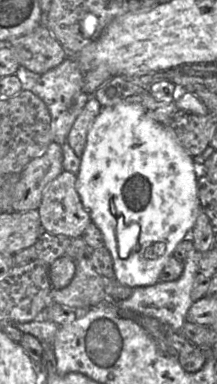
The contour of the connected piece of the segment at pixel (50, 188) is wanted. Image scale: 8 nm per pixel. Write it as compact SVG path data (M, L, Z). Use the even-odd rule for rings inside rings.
M63 170L45 187L37 210L43 231L69 238L83 235L91 218L76 190L76 180L75 174Z

